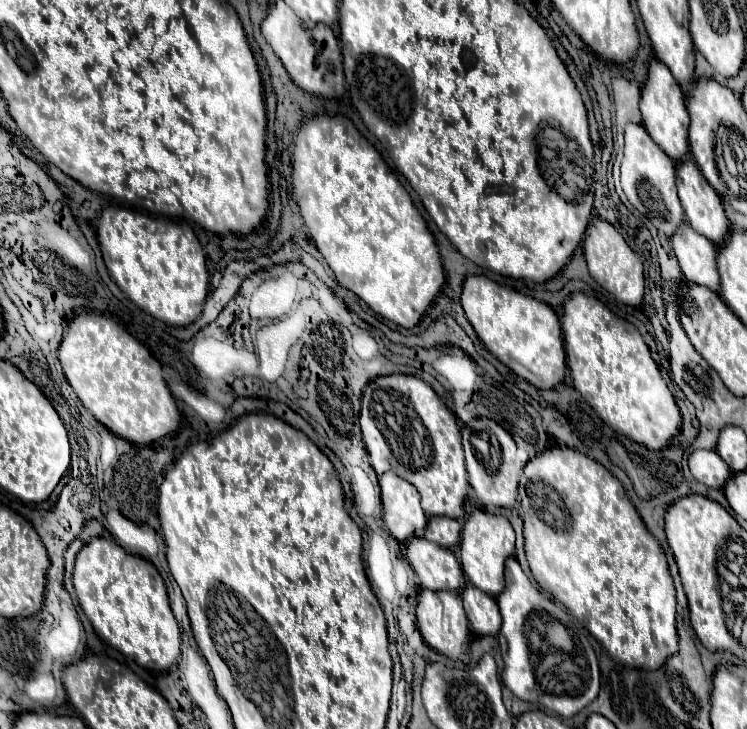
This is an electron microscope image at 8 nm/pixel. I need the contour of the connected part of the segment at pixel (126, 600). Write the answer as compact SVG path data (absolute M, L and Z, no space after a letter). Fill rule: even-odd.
M91 538L77 554L73 586L85 616L101 640L147 670L161 672L177 662L179 626L169 608L165 582L151 562L127 554L109 538Z

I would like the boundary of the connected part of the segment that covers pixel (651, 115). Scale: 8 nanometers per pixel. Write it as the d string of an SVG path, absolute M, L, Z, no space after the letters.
M657 58L649 60L649 64L647 64L647 80L645 80L643 90L641 90L641 114L643 114L643 126L649 132L649 136L673 160L679 162L689 150L689 142L687 142L689 114L687 114L687 108L685 108L685 96L683 96L679 84L677 84L677 80L669 72L669 68Z

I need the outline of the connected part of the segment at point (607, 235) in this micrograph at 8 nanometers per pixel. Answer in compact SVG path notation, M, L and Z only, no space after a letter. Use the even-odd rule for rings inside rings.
M595 216L589 222L589 228L583 236L583 254L593 280L601 284L607 292L611 292L619 302L627 306L639 306L643 302L643 264L639 256L627 246L625 238L607 220Z

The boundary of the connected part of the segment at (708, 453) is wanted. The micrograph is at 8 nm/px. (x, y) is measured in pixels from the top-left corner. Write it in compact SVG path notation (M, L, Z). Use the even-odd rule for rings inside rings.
M695 450L689 456L691 474L711 488L723 488L725 480L731 476L729 466L715 450Z

